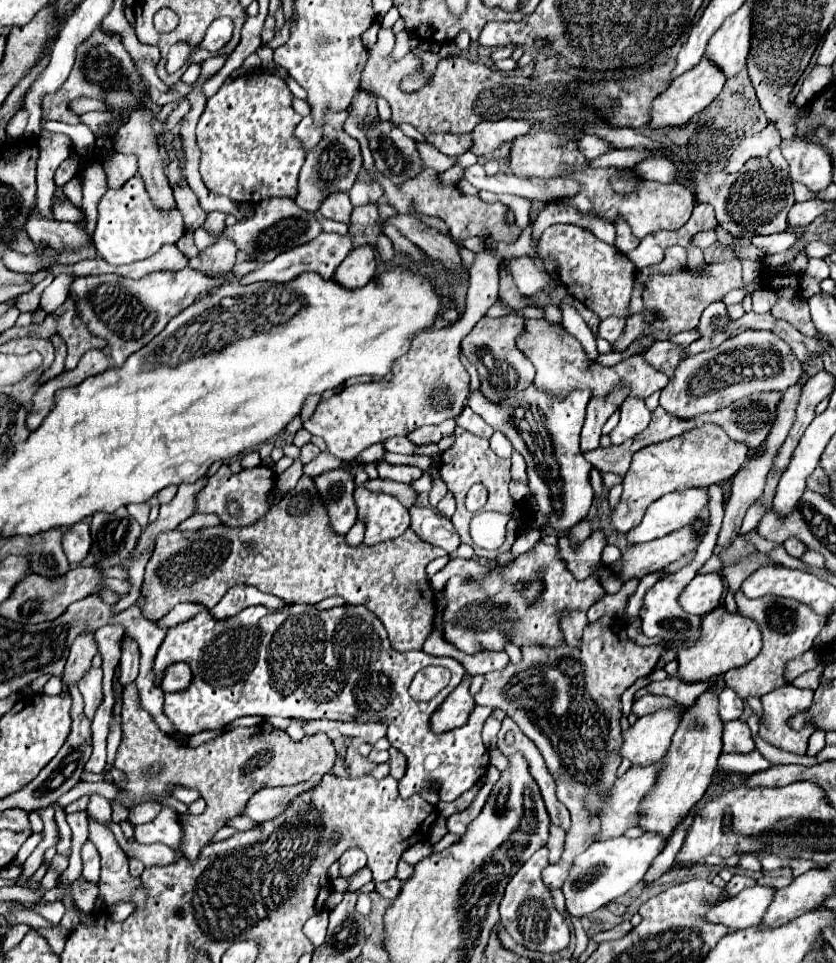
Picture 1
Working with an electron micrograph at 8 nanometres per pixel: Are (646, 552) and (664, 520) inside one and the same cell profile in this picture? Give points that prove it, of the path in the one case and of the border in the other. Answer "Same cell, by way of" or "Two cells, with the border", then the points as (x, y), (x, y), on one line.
Two cells, with the border (631, 544), (641, 544), (653, 541), (653, 539), (660, 539), (673, 531), (677, 531), (677, 529), (688, 526), (689, 523), (697, 521)

